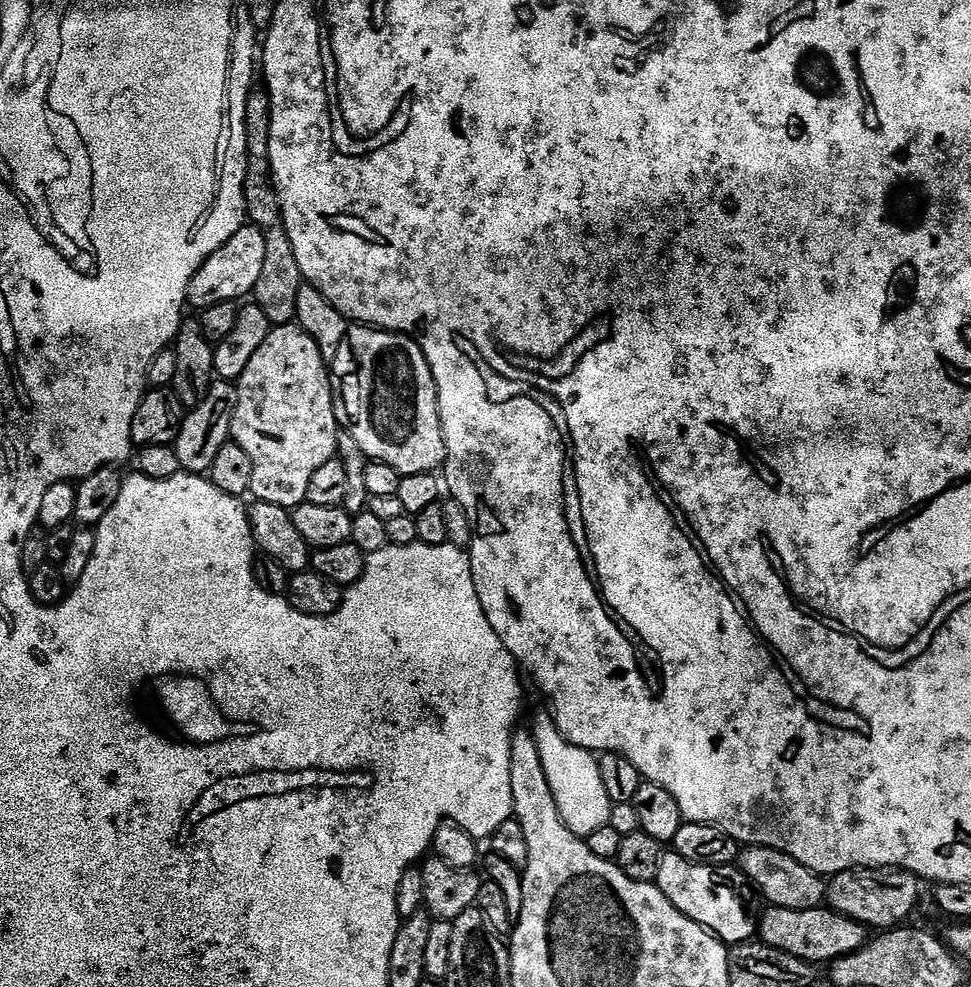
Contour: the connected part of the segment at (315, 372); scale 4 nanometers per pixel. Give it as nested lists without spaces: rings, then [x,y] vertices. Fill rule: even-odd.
[[[278,324],[266,342],[258,346],[254,358],[250,358],[246,370],[242,370],[240,379],[235,381],[236,409],[232,415],[230,440],[250,454],[254,466],[251,495],[256,500],[274,502],[274,506],[289,510],[298,507],[308,499],[314,473],[337,455],[338,445],[332,441],[332,428],[338,423],[338,400],[327,367],[329,365],[318,350],[318,342],[302,331],[299,324]]]

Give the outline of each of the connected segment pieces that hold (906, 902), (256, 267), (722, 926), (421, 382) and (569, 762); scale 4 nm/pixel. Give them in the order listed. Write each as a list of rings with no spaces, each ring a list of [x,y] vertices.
[[[851,868],[831,877],[826,884],[826,904],[833,912],[841,912],[846,918],[864,925],[869,930],[891,930],[903,925],[904,920],[916,908],[920,900],[921,881],[912,872],[891,868]]]
[[[251,222],[245,223],[238,234],[234,234],[234,238],[230,238],[230,242],[226,242],[224,246],[218,246],[214,254],[210,254],[190,278],[187,303],[196,307],[196,310],[203,310],[218,302],[240,302],[251,297],[255,293],[258,278],[262,275],[265,259],[266,238],[262,230],[255,228]]]
[[[668,850],[660,857],[654,883],[679,912],[698,922],[707,932],[723,940],[725,945],[746,944],[757,935],[758,896],[739,867],[711,868],[690,862],[675,850]]]
[[[356,322],[349,327],[346,344],[349,349],[352,347],[356,369],[341,388],[339,385],[338,400],[342,405],[343,419],[344,416],[348,419],[347,435],[348,432],[352,435],[364,458],[386,462],[386,466],[394,466],[401,476],[435,473],[443,469],[446,442],[442,434],[436,383],[419,343],[410,336]]]
[[[544,710],[532,722],[538,754],[541,755],[542,766],[545,767],[546,778],[554,792],[554,800],[558,803],[559,816],[574,835],[587,838],[604,824],[607,824],[612,809],[612,799],[606,794],[606,786],[602,786],[602,774],[597,757],[584,748],[570,743],[557,728],[555,716]]]

